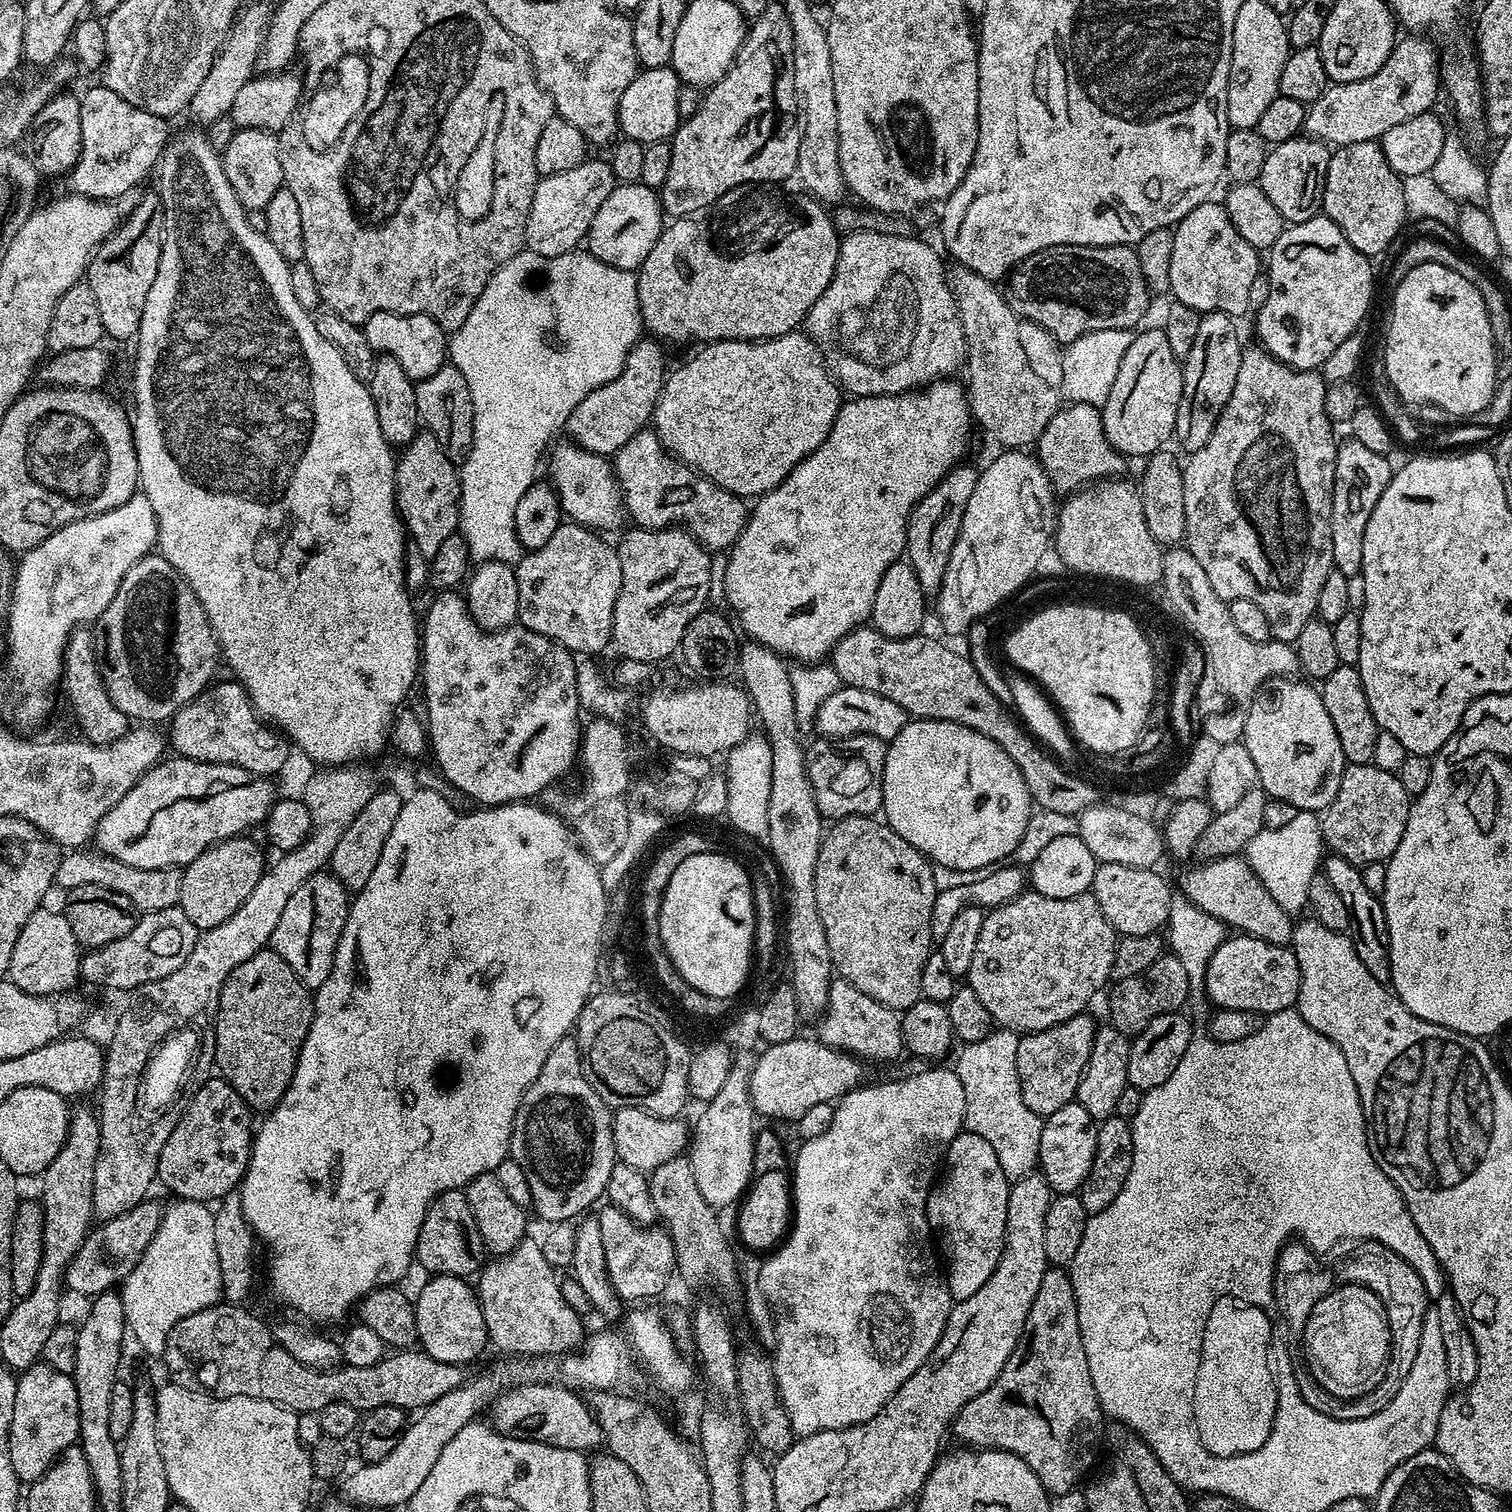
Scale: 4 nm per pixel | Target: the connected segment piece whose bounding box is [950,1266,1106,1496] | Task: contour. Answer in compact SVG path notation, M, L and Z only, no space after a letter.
M1049 1266L1042 1274L1042 1286L1038 1286L1038 1294L1034 1294L1034 1302L1030 1306L1030 1314L1026 1314L1020 1337L1020 1348L1017 1348L1016 1355L1010 1354L1000 1377L989 1388L982 1390L978 1398L966 1402L959 1416L952 1421L950 1432L961 1440L961 1445L1000 1448L1022 1458L1049 1494L1066 1494L1080 1488L1080 1479L1091 1470L1106 1417L1100 1409L1094 1382L1090 1378L1090 1366L1086 1362L1086 1350L1082 1346L1078 1302L1074 1298L1072 1278L1063 1267Z

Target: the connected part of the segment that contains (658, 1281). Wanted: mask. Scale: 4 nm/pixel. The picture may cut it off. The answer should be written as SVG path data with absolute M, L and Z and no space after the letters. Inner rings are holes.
M607 1207L598 1212L598 1219L602 1226L602 1250L606 1250L606 1270L614 1290L624 1302L658 1295L677 1271L671 1235L660 1226L637 1224L618 1207Z

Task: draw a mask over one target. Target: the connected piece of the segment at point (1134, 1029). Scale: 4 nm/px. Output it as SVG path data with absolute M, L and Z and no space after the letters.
M1165 954L1154 962L1154 966L1146 966L1142 974L1134 974L1130 978L1122 978L1111 985L1112 993L1108 996L1108 1016L1111 1027L1118 1029L1123 1036L1137 1036L1158 1014L1179 1012L1188 1000L1188 976L1190 970L1182 966L1179 955Z

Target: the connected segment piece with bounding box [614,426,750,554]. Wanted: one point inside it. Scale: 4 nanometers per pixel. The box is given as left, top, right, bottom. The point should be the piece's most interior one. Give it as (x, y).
(659, 490)

